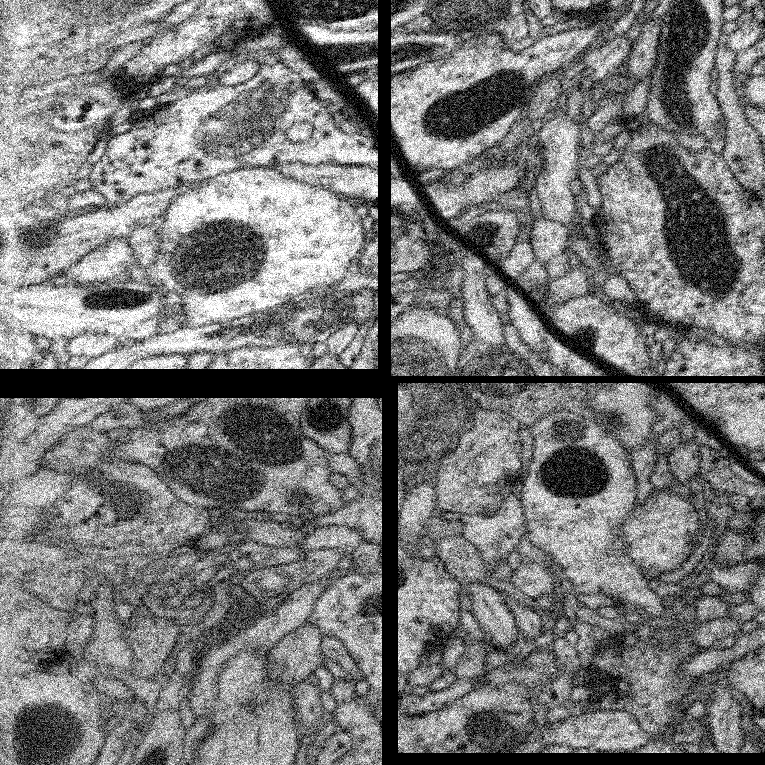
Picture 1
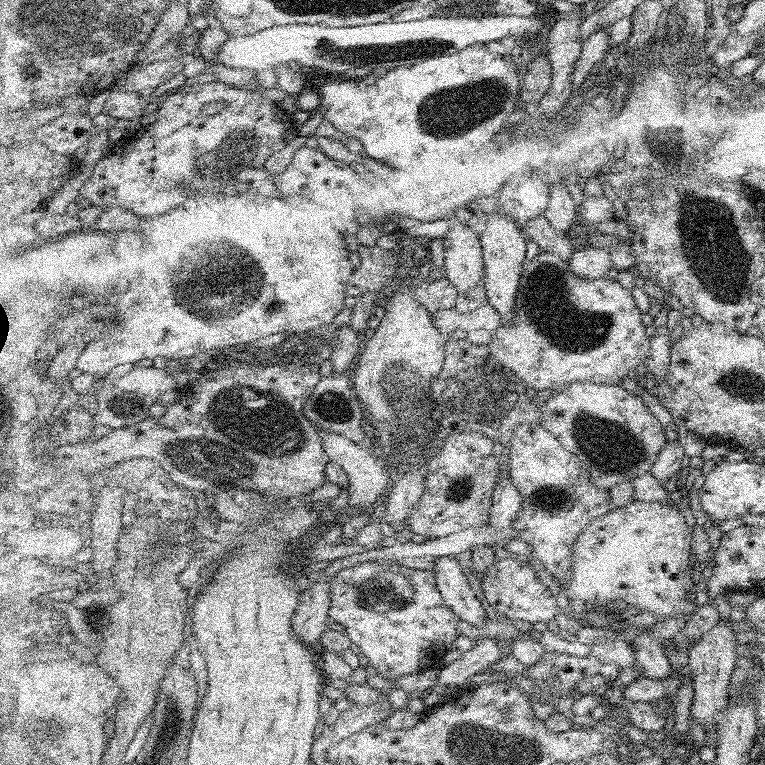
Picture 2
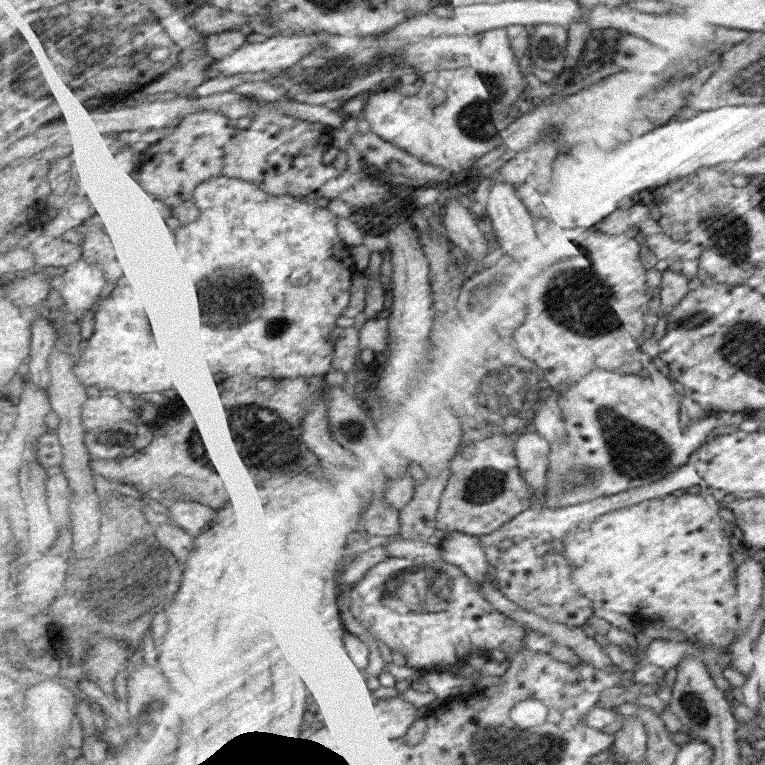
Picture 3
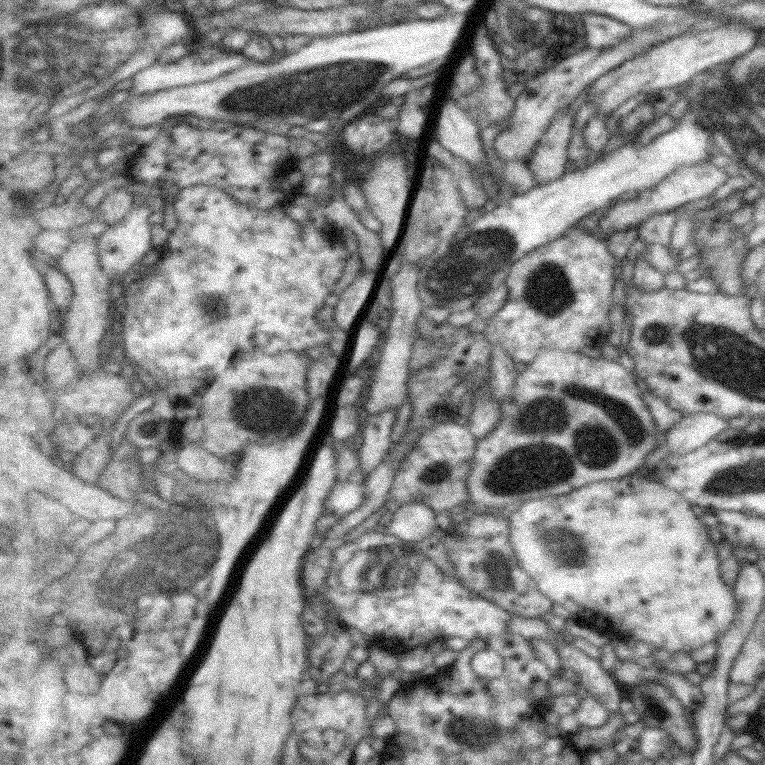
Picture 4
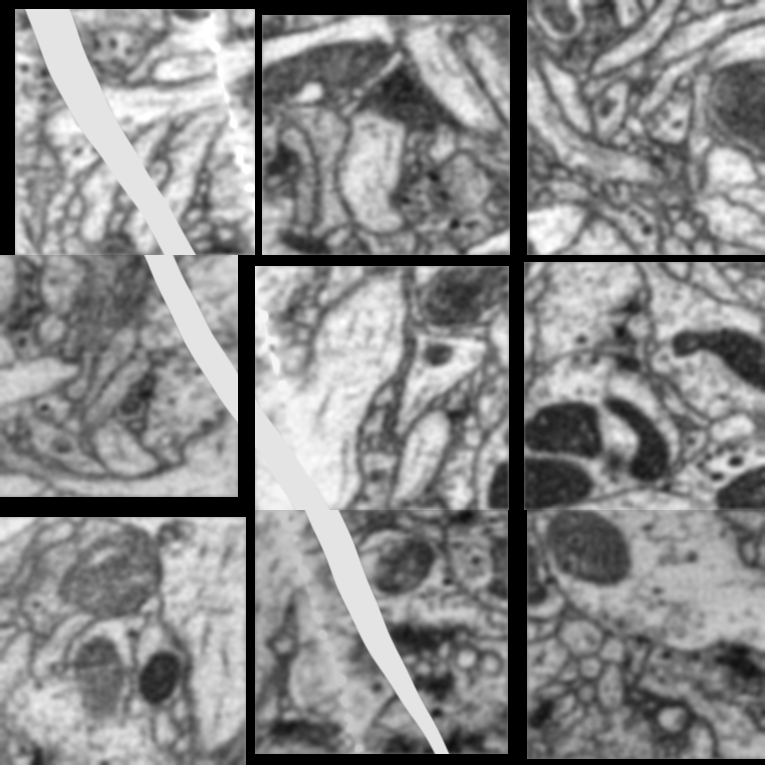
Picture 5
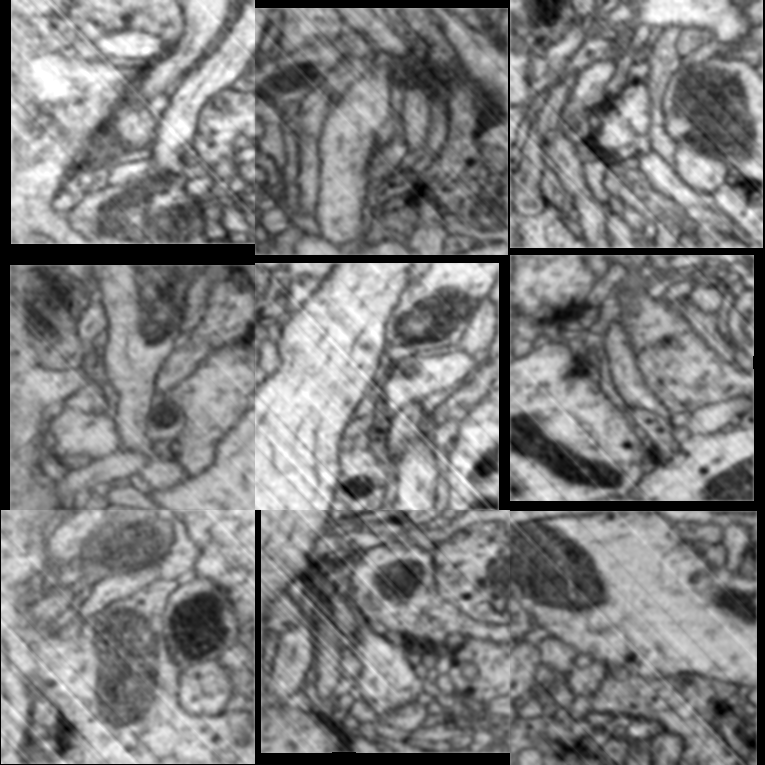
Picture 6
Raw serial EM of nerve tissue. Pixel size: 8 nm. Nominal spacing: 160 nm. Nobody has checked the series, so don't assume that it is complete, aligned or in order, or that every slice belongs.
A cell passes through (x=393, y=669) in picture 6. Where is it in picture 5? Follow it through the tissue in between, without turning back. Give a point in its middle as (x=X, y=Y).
(x=371, y=692)

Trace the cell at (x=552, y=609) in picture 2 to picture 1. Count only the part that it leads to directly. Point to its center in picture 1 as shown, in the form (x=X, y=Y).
(x=534, y=579)

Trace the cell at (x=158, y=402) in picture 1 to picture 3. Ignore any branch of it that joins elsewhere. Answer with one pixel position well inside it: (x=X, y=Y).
(x=100, y=411)

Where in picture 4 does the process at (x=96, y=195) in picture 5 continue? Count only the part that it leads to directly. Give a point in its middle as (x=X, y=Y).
(x=85, y=326)

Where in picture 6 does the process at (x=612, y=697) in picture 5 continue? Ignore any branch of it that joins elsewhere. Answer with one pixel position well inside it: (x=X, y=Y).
(x=584, y=682)

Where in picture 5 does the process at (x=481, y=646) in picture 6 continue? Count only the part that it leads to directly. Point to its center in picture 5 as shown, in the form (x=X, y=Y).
(x=442, y=719)

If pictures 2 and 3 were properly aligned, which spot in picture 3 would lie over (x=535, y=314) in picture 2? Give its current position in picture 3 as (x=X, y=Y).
(x=563, y=311)

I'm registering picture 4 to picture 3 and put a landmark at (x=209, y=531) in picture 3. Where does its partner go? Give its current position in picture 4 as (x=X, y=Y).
(x=251, y=498)

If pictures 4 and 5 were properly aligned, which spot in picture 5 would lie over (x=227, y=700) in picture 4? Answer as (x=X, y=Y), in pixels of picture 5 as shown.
(x=209, y=749)

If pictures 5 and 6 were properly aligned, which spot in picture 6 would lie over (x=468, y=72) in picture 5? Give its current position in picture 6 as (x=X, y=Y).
(x=441, y=85)

